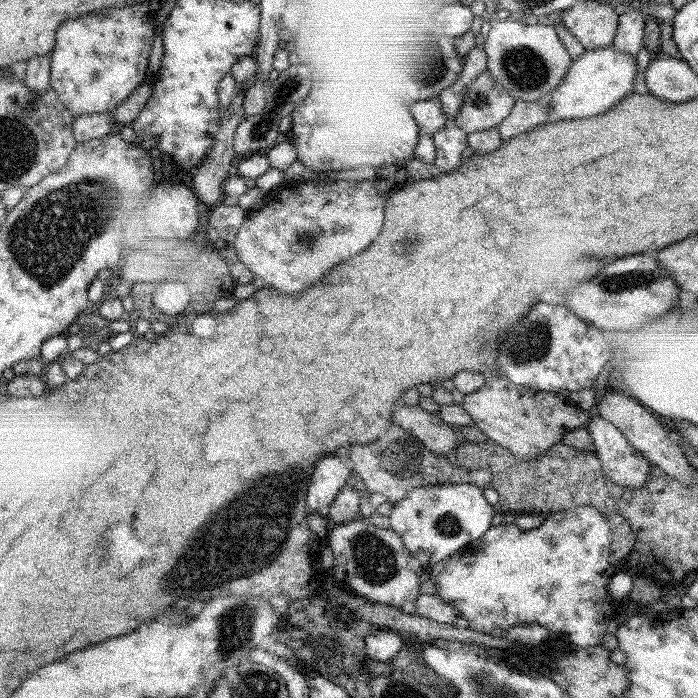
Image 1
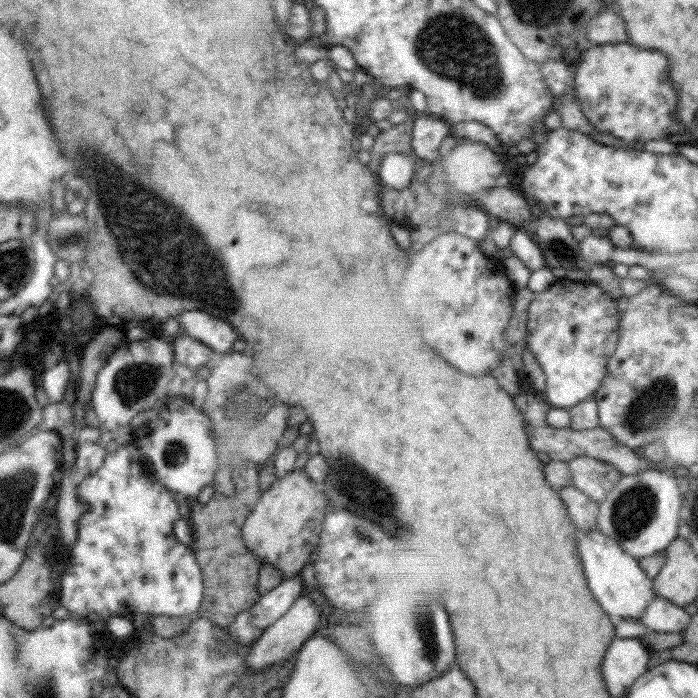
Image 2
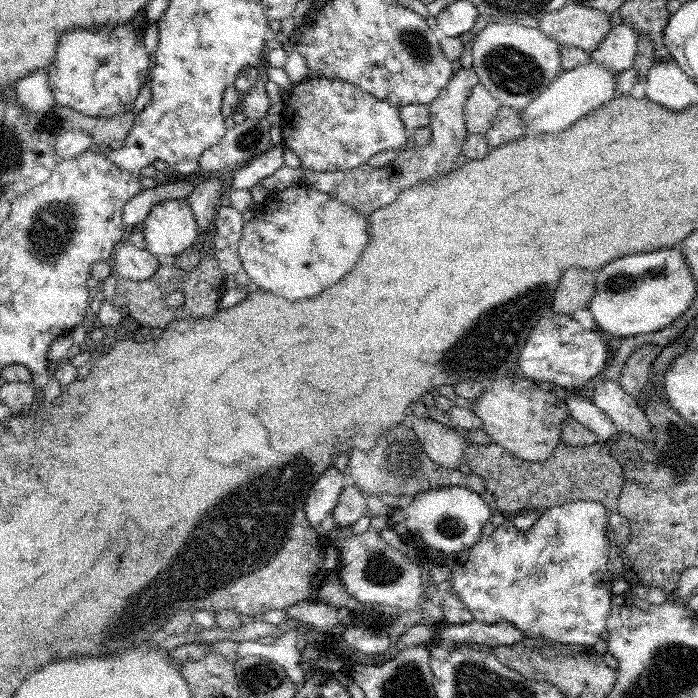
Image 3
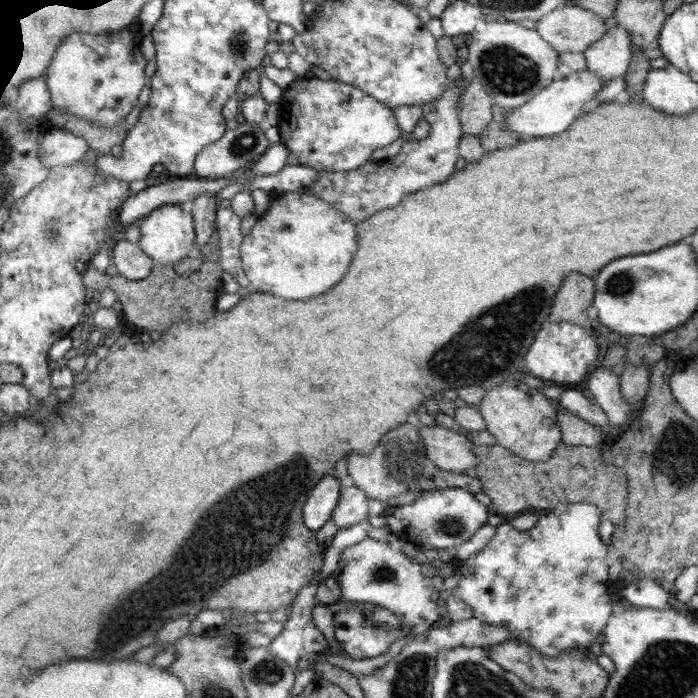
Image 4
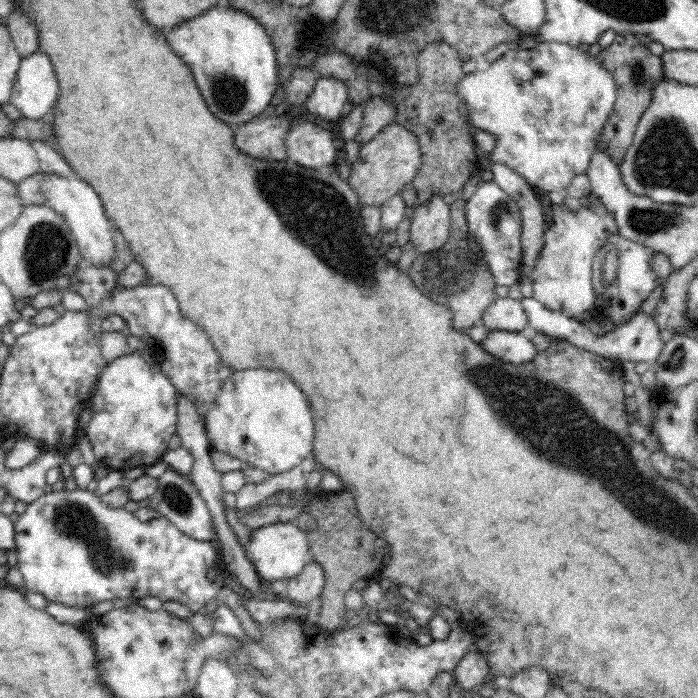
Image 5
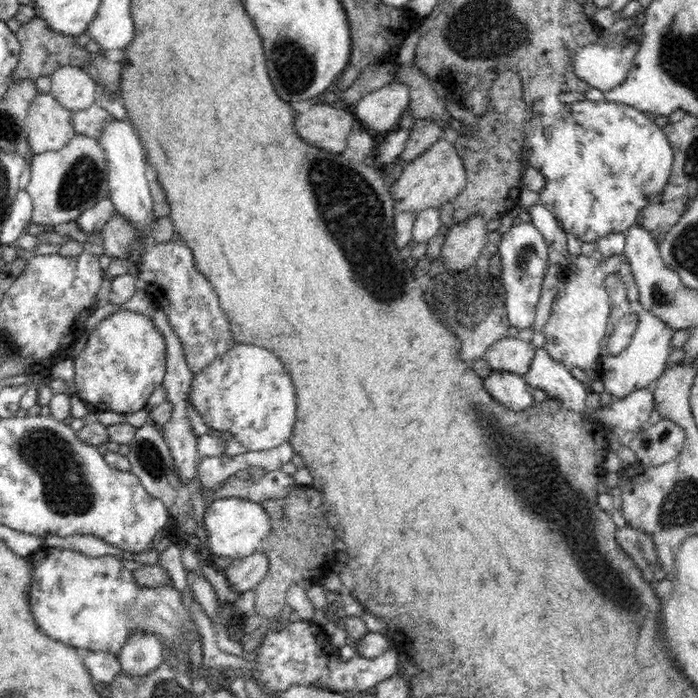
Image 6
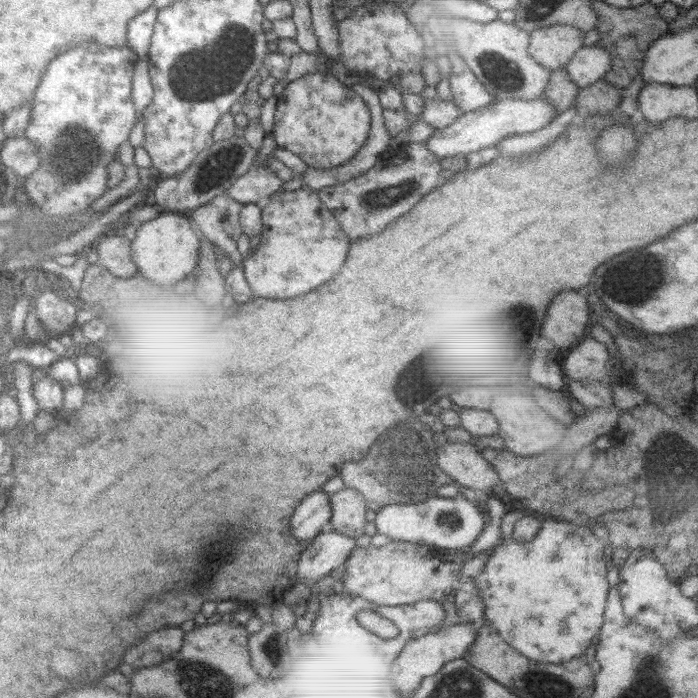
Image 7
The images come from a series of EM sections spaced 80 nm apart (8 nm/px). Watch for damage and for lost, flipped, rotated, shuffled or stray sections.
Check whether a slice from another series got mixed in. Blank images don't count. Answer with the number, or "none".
none

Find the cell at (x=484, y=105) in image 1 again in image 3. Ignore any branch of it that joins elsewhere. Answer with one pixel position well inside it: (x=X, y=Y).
(x=482, y=106)

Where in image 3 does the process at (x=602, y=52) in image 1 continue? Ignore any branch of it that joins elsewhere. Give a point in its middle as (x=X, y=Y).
(x=575, y=91)

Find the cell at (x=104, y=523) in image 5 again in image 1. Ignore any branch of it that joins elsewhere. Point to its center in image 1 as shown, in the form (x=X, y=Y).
(x=208, y=29)

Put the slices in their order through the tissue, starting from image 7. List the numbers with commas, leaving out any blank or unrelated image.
7, 6, 5, 4, 3, 2, 1

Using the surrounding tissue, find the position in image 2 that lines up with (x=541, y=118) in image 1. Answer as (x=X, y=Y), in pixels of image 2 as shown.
(x=585, y=535)

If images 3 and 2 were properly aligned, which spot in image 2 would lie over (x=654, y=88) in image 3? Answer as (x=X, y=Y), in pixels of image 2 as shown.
(x=618, y=647)

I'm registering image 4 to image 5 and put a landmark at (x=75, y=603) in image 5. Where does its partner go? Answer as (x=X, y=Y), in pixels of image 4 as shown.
(x=156, y=29)

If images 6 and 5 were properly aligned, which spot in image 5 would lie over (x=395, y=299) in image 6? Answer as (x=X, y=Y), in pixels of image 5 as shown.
(x=382, y=289)

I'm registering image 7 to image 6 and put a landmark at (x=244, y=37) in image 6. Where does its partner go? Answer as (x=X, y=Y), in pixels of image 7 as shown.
(x=656, y=230)

